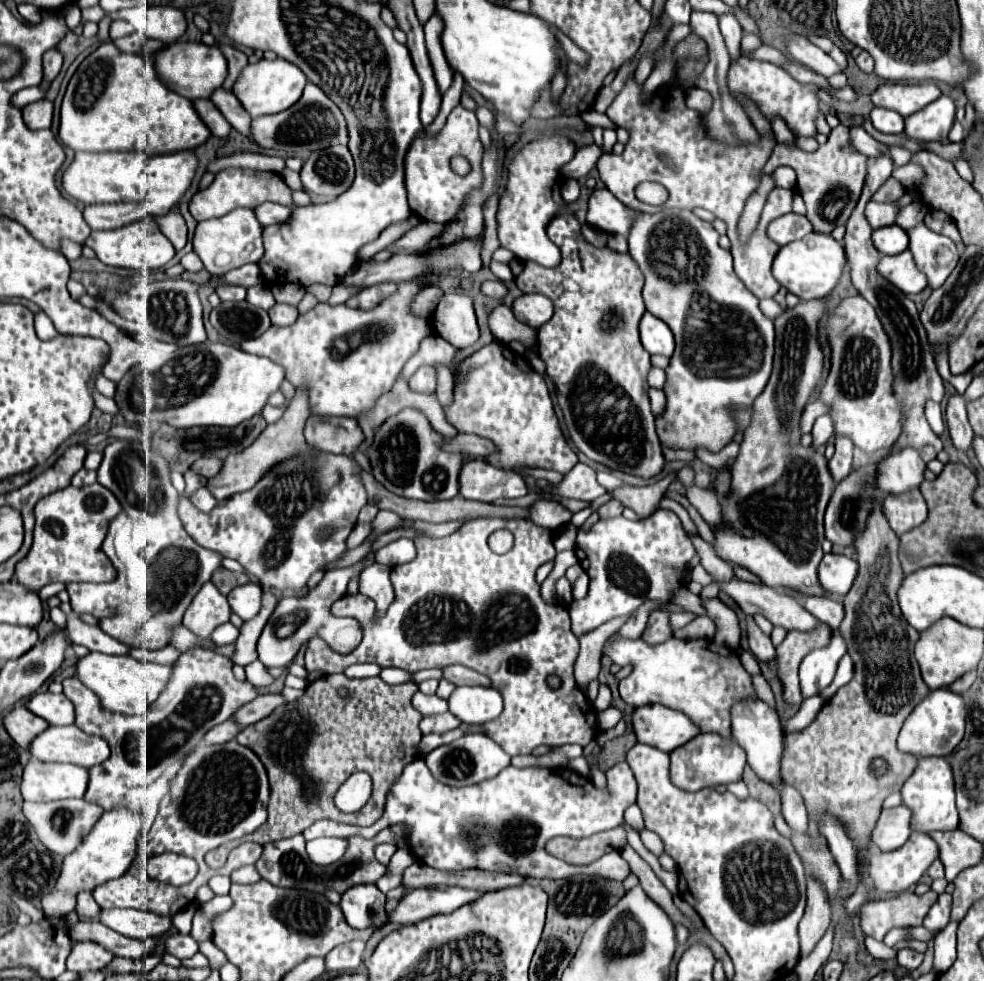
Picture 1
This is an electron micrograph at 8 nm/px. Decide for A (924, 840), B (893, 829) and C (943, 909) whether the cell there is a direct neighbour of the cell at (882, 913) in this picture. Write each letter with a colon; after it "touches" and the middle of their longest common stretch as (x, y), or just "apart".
A: touches (899, 892)
B: apart
C: touches (928, 910)

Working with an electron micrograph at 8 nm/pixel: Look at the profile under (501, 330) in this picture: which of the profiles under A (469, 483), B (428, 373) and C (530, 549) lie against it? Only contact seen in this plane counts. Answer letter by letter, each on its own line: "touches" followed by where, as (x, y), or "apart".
A: apart
B: apart
C: apart

